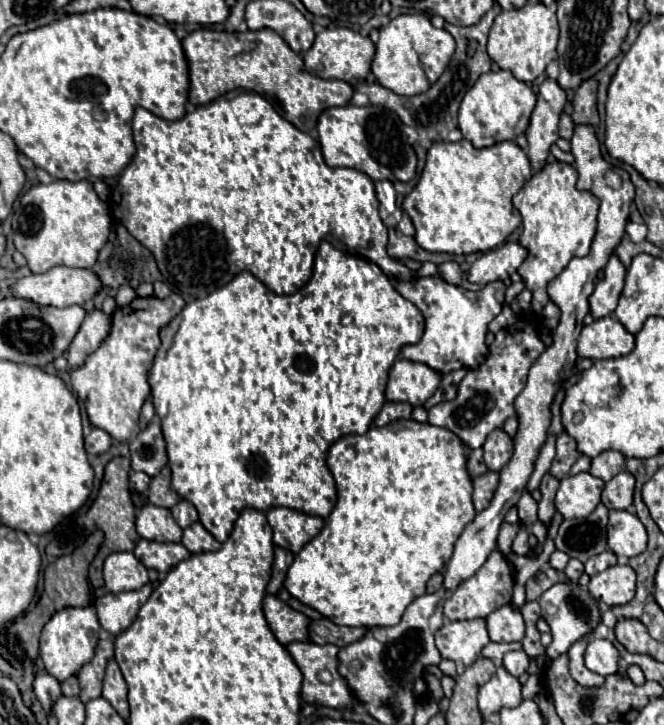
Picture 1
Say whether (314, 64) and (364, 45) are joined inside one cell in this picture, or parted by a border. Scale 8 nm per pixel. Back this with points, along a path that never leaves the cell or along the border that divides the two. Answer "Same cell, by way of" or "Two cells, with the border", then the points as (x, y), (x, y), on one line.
Same cell, by way of (326, 73), (340, 63)

